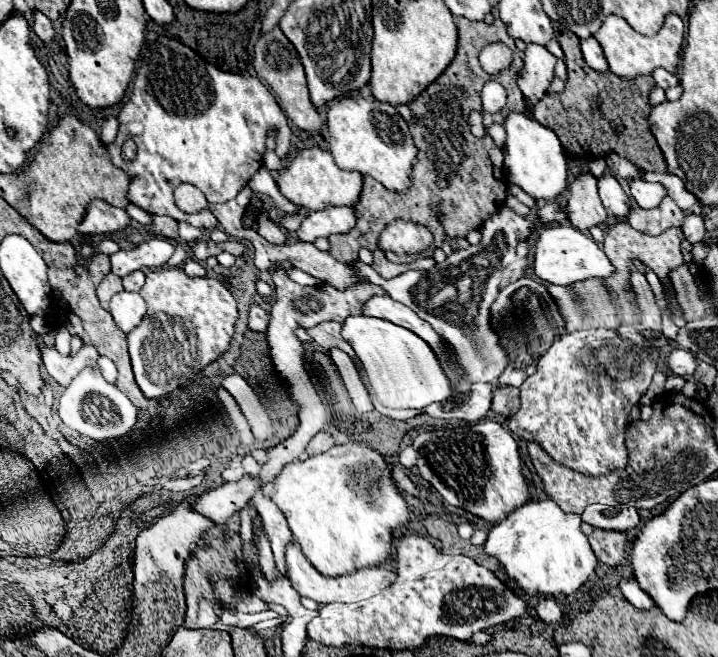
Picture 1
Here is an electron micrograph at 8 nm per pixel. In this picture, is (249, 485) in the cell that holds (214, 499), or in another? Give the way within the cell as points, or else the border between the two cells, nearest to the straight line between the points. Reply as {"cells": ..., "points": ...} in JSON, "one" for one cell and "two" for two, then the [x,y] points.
{"cells":"one","points":[[231,490]]}

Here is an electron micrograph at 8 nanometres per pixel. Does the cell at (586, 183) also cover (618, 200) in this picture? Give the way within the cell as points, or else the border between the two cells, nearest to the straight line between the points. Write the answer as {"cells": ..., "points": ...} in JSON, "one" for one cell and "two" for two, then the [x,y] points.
{"cells":"two","points":[[598,179],[598,193],[601,197],[601,202],[603,203],[603,206],[605,207],[605,210],[607,211],[607,214],[610,217]]}

